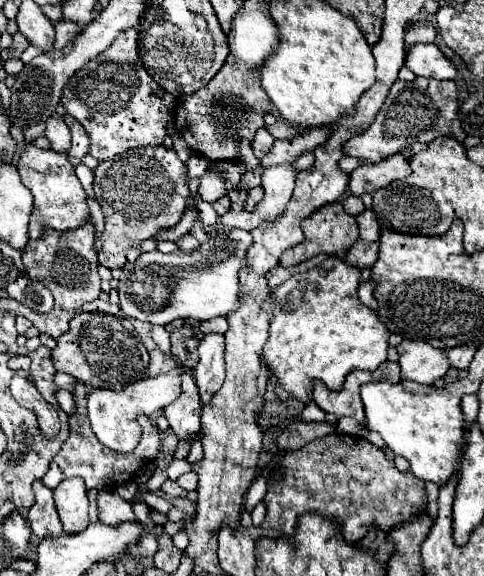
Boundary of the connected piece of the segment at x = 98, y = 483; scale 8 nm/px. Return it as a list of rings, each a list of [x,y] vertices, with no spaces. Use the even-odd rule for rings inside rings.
[[[80,381],[74,387],[74,400],[76,411],[69,417],[70,435],[66,439],[66,443],[62,445],[60,453],[52,459],[48,473],[44,475],[42,483],[48,485],[48,489],[56,489],[60,481],[68,479],[68,477],[82,477],[86,483],[86,489],[110,489],[110,487],[118,487],[122,481],[130,481],[138,475],[138,471],[146,465],[146,461],[152,461],[158,455],[158,449],[162,445],[160,441],[160,433],[158,429],[150,423],[150,419],[146,415],[138,415],[138,423],[144,423],[142,427],[142,445],[138,445],[136,451],[132,453],[116,453],[112,449],[108,449],[106,445],[102,445],[88,421],[86,415],[86,393],[90,393],[88,385],[82,385]]]

